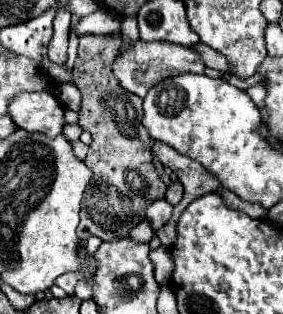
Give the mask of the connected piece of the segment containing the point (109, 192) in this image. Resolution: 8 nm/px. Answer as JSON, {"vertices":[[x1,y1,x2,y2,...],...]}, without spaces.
{"vertices":[[84,34,80,36,80,46,78,46,78,58,72,70,74,84,82,94,82,106,78,112,78,126,86,132,92,134,92,144,88,146,88,154,84,158,84,164,92,170,92,180,90,186,84,192,82,198,82,208,80,208,80,226,78,226,78,238,88,240,90,236,98,236,104,242,116,240,116,238,126,238,128,232,140,224,146,218,146,208,154,202,164,198,166,184,162,182,160,174,156,172,152,164,152,138,148,136,148,130,142,126,142,98,130,94,124,90,118,80,110,74,110,64,114,60,114,54,120,48,120,38,118,34,110,36,94,36,94,34]]}

